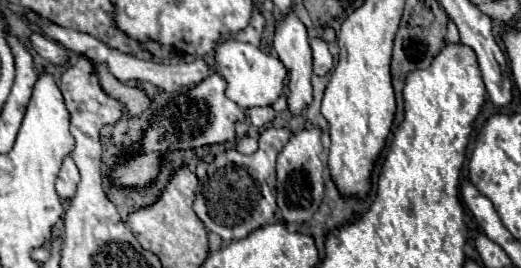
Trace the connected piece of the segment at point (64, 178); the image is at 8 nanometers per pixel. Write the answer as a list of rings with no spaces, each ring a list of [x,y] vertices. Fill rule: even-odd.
[[[66,156],[64,162],[62,162],[62,168],[58,172],[58,178],[56,178],[56,192],[60,198],[64,200],[70,200],[74,194],[76,194],[76,184],[78,184],[80,176],[78,176],[78,168],[72,160],[72,156]]]

